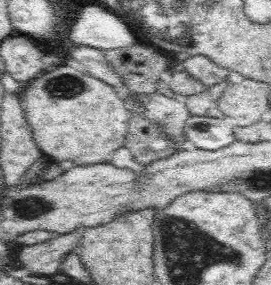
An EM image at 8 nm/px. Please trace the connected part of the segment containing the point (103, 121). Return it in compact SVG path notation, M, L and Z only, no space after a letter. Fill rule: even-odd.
M60 64L51 72L44 70L37 75L17 96L19 107L23 110L26 123L32 131L39 150L43 154L48 152L46 155L55 162L67 159L82 165L107 163L114 150L124 145L128 122L132 117L131 110L117 90L99 78Z

